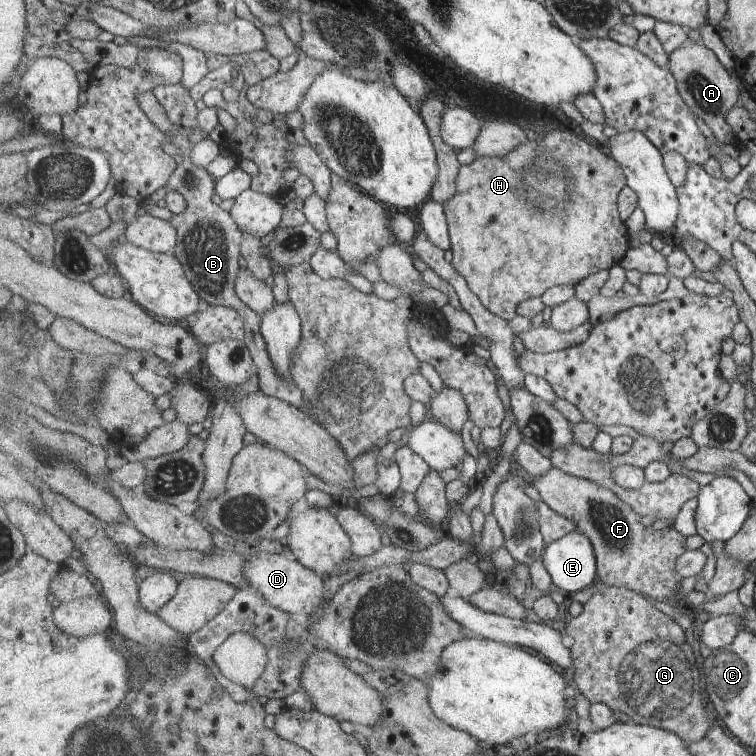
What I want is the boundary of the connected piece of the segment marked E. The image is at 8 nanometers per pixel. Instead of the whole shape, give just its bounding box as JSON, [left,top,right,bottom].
[543,531,599,596]

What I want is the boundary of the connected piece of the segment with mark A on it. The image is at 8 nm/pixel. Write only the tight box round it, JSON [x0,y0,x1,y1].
[670,41,741,144]

